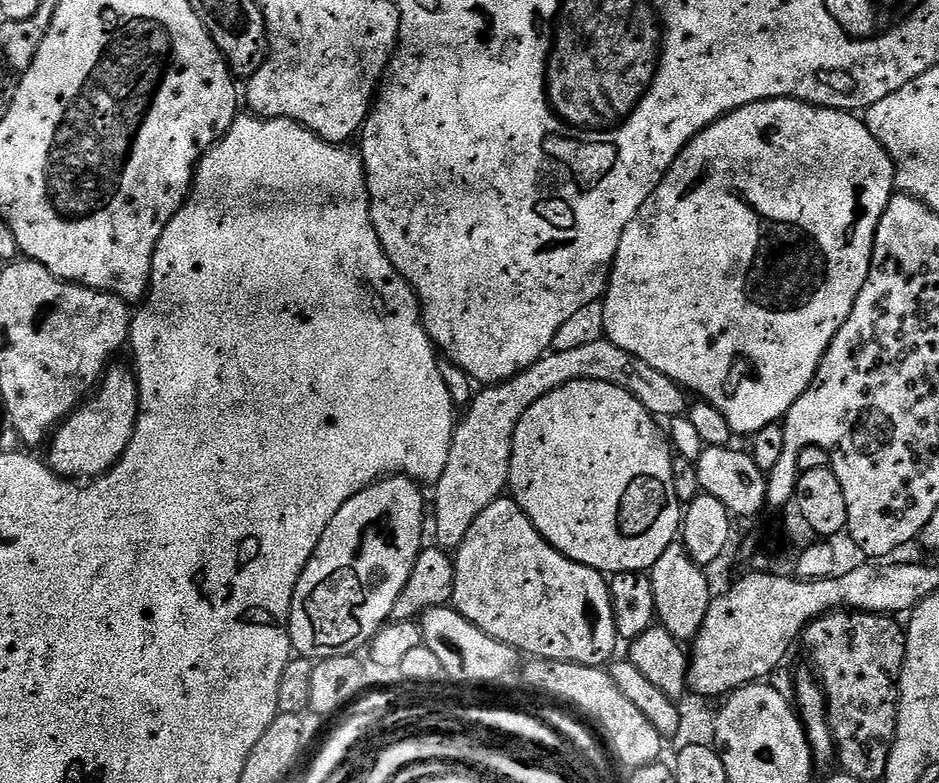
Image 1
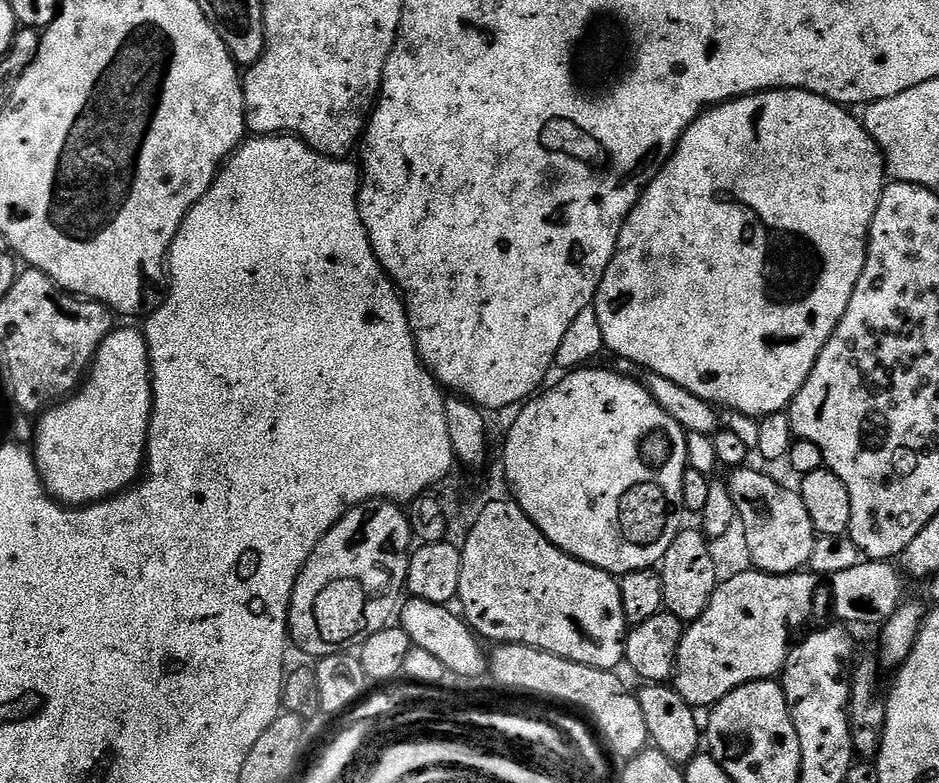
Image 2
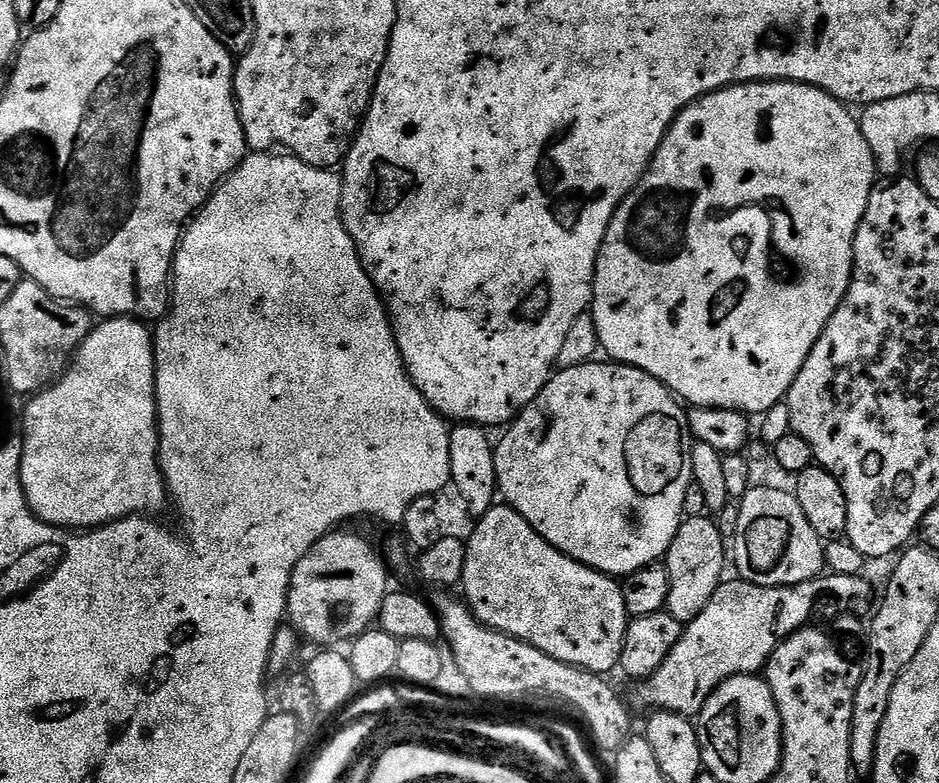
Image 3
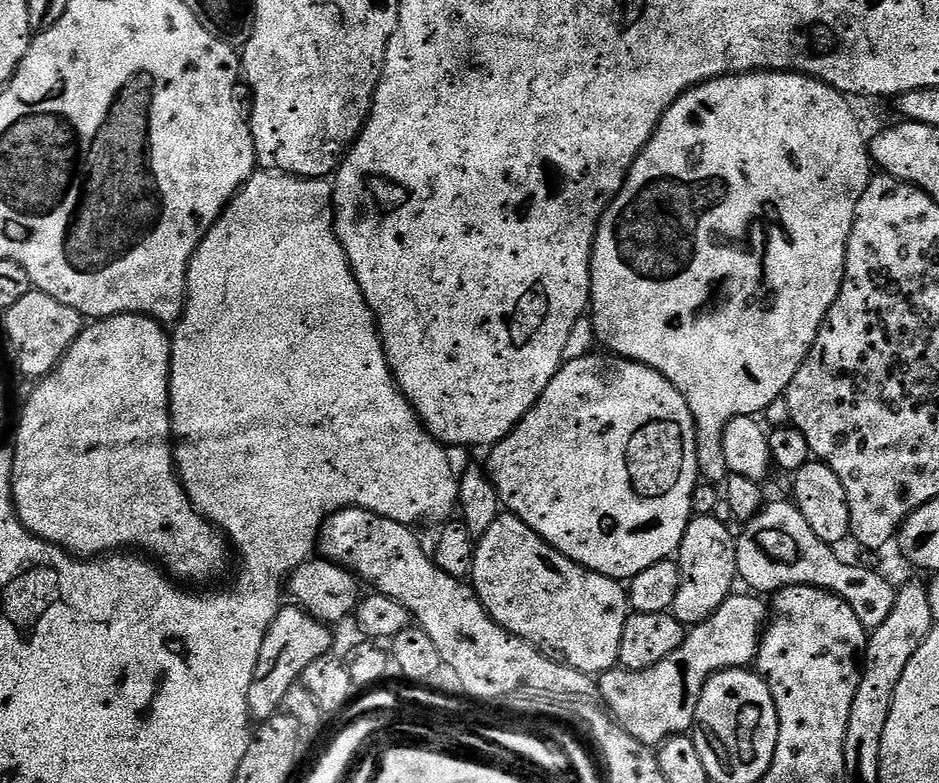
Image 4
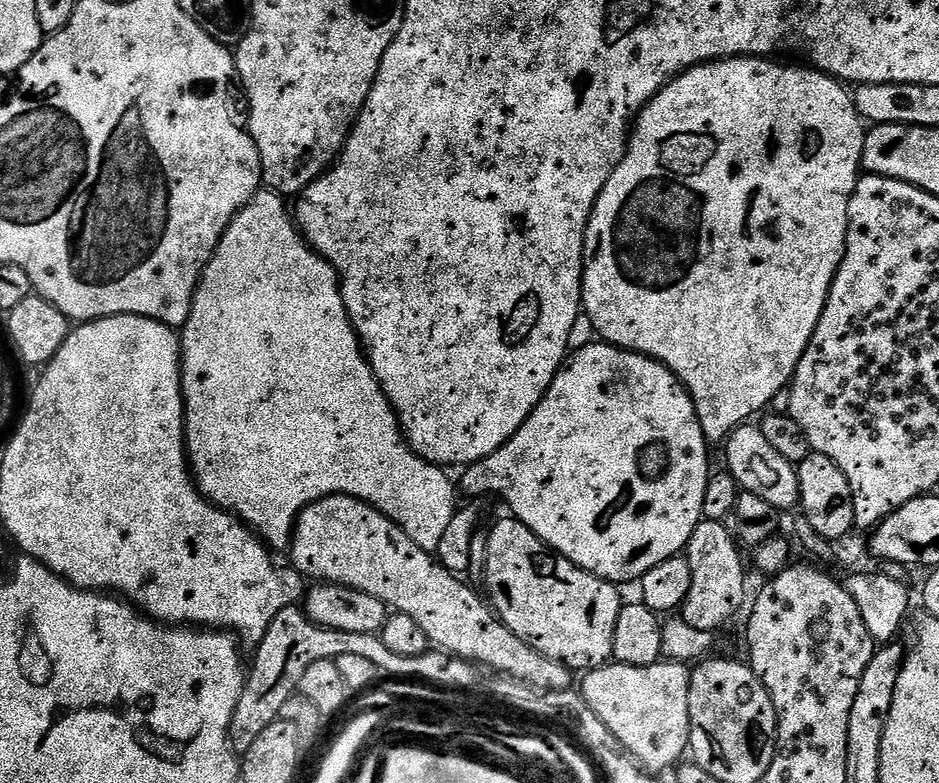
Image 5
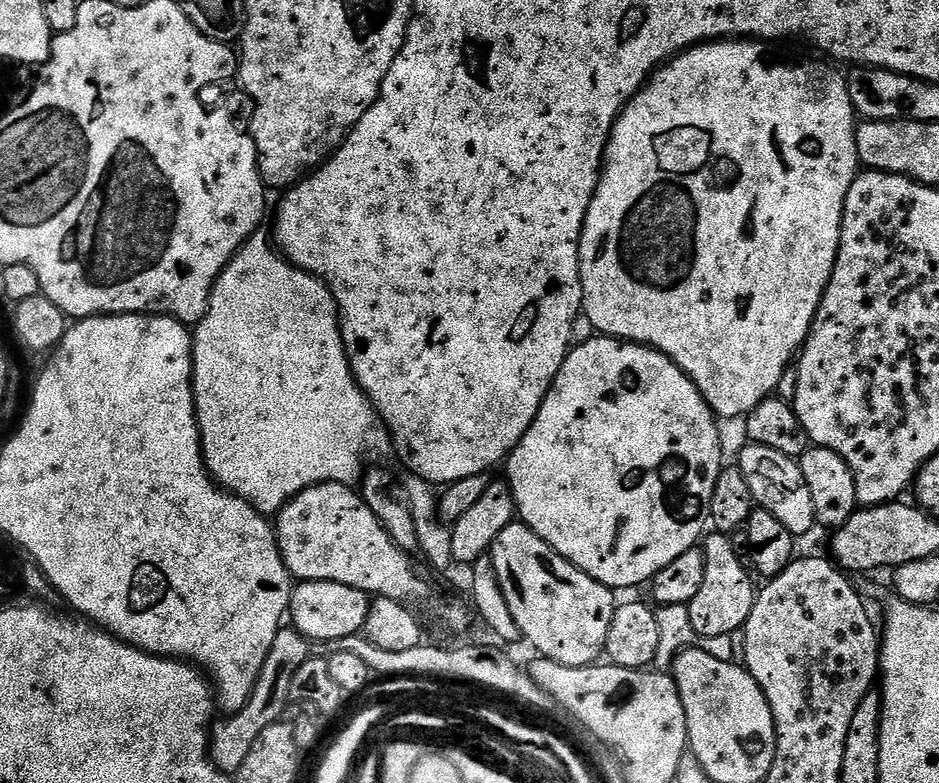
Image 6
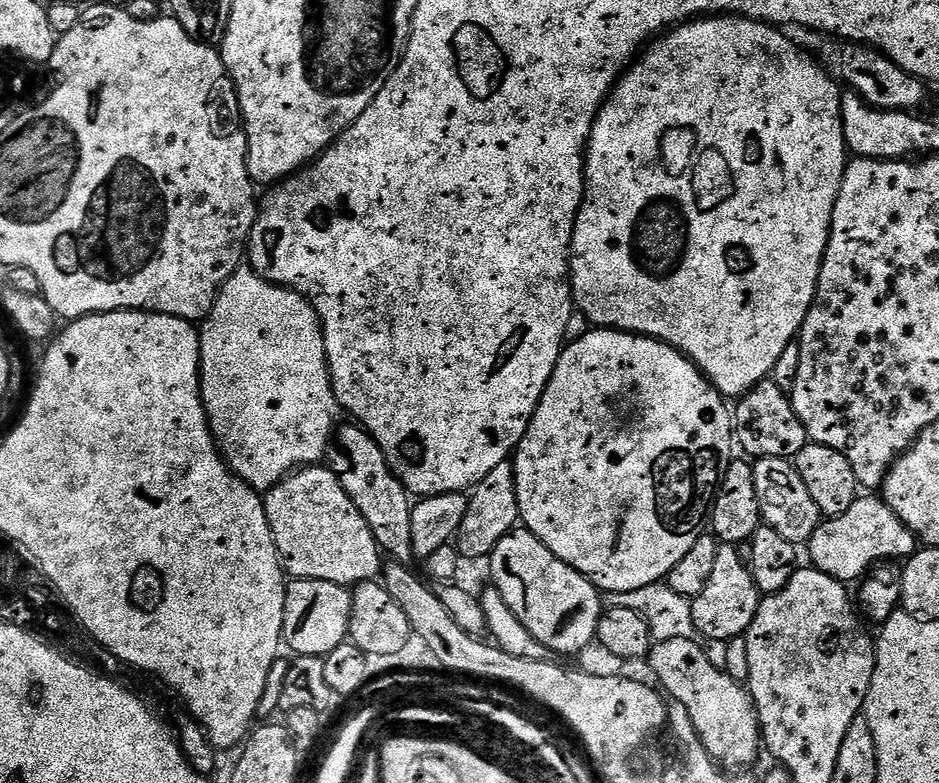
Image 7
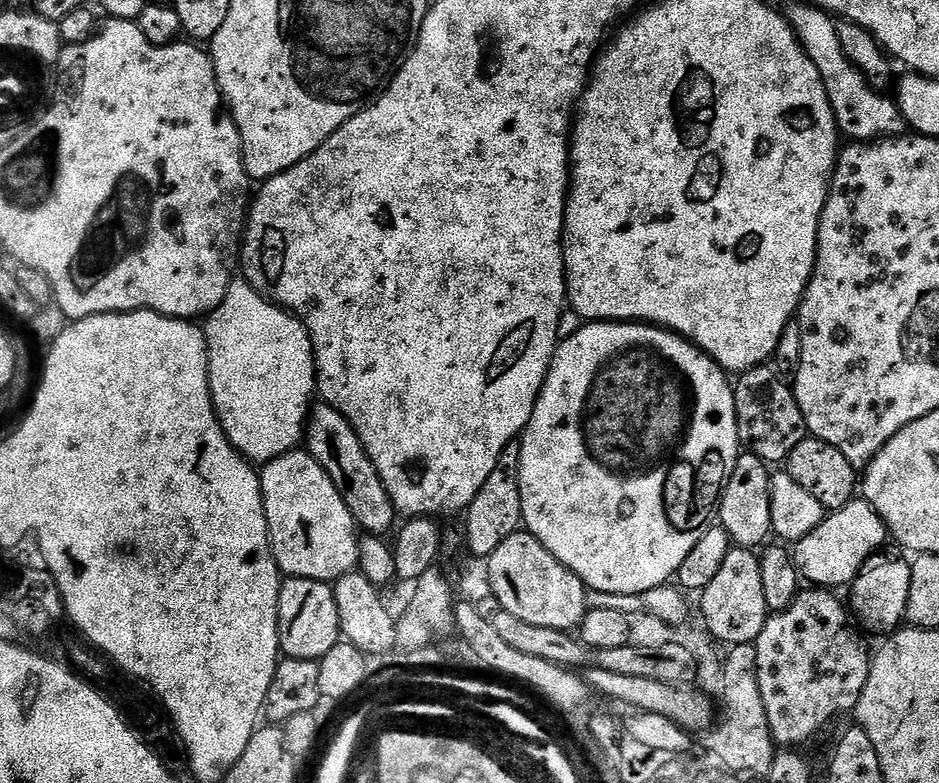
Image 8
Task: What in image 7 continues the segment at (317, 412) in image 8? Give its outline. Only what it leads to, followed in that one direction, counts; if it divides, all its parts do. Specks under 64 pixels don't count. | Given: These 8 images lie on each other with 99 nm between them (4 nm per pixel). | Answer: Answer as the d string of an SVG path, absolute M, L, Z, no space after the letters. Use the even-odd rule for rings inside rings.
M341 423L334 433L334 471L342 482L342 490L350 494L350 502L354 502L362 518L366 518L381 553L402 564L411 565L417 559L410 534L413 497L404 488L404 483L390 470L386 454L382 454L378 442L374 442L371 434L364 431L359 423L347 423Z

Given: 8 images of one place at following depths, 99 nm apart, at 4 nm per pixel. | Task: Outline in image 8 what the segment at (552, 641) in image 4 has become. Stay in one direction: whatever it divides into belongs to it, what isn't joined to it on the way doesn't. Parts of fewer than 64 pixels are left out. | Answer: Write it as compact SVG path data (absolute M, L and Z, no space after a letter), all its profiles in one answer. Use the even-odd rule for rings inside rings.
M517 530L498 550L494 550L492 556L487 557L490 570L490 586L492 587L492 596L500 604L503 611L514 614L522 622L530 622L530 626L548 626L550 630L562 630L563 632L572 632L579 629L580 623L584 621L584 613L588 611L588 592L584 583L573 574L542 542L538 542L527 532L527 530Z

